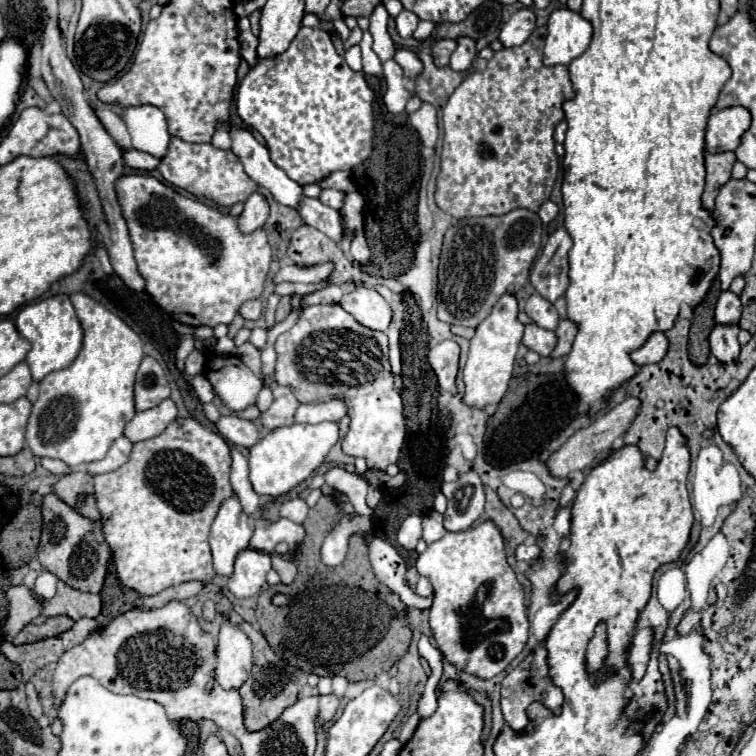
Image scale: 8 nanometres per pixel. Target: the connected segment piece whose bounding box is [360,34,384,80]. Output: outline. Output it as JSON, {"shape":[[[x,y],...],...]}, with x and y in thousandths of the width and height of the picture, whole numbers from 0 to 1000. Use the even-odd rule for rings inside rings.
{"shape":[[[481,45],[479,56],[476,56],[476,66],[479,66],[481,98],[489,98],[489,101],[497,101],[500,106],[505,106],[508,103],[508,98],[505,98],[505,82],[495,71],[495,66],[492,66],[492,48],[489,45]]]}

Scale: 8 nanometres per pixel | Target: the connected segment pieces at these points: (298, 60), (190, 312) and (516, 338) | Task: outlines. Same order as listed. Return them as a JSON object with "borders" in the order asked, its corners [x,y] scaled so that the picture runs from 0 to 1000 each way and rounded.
{"borders":[[[[397,37],[378,69],[360,79],[344,79],[315,116],[315,153],[320,161],[347,177],[360,214],[373,222],[397,246],[429,238],[444,225],[466,225],[492,201],[492,153],[495,122],[479,95],[463,93],[452,74],[444,71],[437,48],[418,37]]],[[[198,230],[159,233],[159,238],[153,241],[153,257],[161,286],[169,296],[183,360],[193,370],[193,386],[230,423],[249,431],[304,429],[325,397],[344,394],[360,347],[360,331],[349,304],[339,304],[336,310],[320,310],[315,304],[315,291],[304,283],[278,275],[262,265],[246,262],[235,257],[228,246],[212,241]]],[[[667,389],[653,405],[651,415],[630,434],[630,442],[622,450],[622,466],[611,492],[611,503],[614,503],[611,532],[616,537],[638,542],[659,534],[669,521],[669,513],[680,489],[683,466],[693,442],[693,429],[688,429],[683,421],[685,421],[685,399],[680,392]]]]}

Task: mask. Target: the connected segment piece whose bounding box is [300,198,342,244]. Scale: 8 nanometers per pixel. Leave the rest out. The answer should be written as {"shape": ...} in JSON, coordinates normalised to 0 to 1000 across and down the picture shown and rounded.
{"shape":[[[405,262],[397,270],[397,286],[399,286],[399,291],[407,299],[421,302],[431,312],[437,312],[444,323],[450,323],[452,299],[450,299],[450,283],[447,283],[447,278],[439,278],[434,272],[429,272],[423,265]]]}

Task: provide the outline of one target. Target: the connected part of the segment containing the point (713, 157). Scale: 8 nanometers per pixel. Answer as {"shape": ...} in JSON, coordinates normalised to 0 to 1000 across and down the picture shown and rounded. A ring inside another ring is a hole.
{"shape":[[[955,201],[955,204],[934,204],[934,249],[931,249],[931,275],[942,278],[944,275],[944,265],[952,254],[952,249],[966,238],[968,230],[968,220],[974,214],[971,201]]]}

